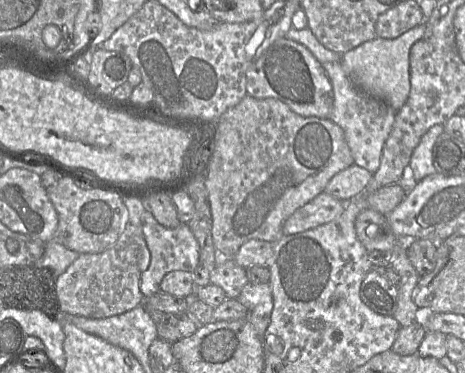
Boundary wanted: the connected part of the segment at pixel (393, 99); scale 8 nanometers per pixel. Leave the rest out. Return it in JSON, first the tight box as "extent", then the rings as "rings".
{"extent":[342,24,426,112],"rings":[[[419,24],[395,39],[375,37],[342,54],[342,67],[359,90],[385,102],[398,112],[410,93],[410,49],[423,37],[425,30],[426,25]]]}

